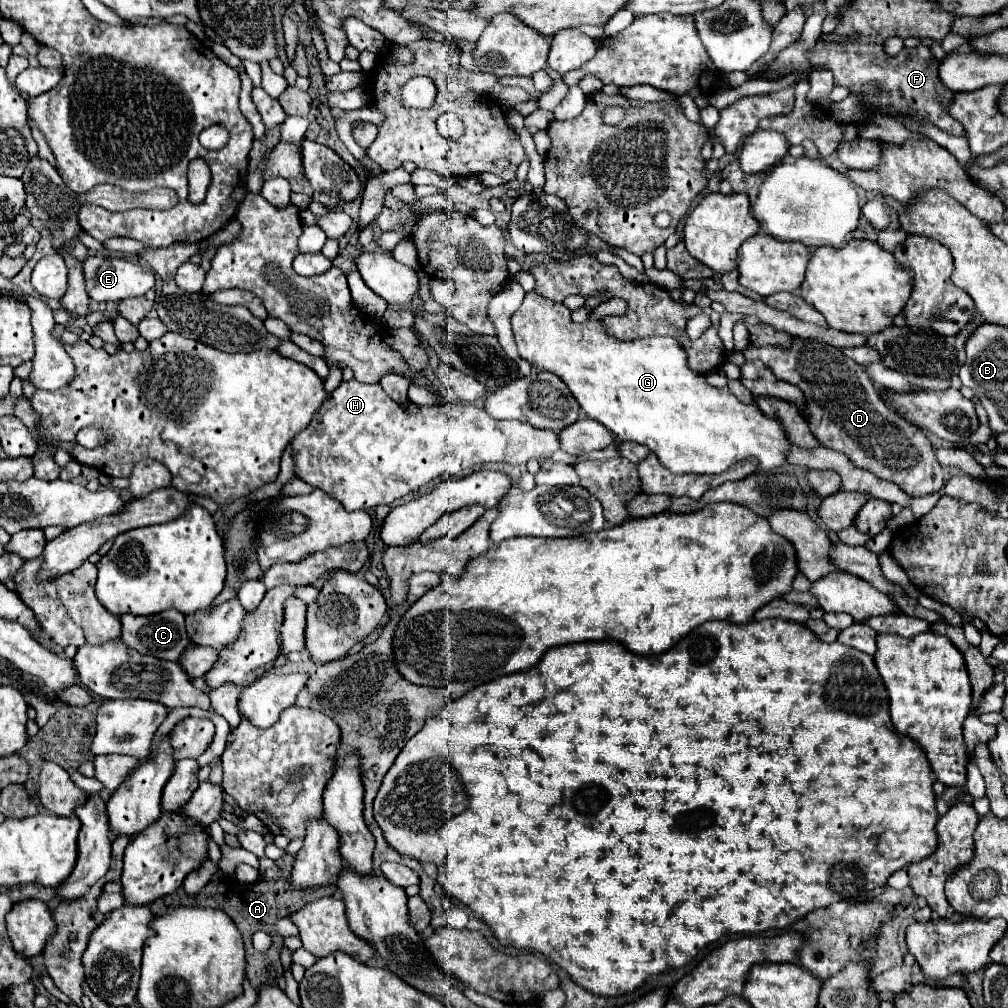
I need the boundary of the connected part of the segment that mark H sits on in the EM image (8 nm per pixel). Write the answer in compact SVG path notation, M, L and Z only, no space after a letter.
M355 378L343 380L337 390L319 406L313 420L291 440L295 460L295 476L303 482L323 490L343 504L347 512L369 510L379 504L391 506L405 494L425 486L429 480L449 472L451 476L479 464L507 462L527 464L527 460L545 460L559 448L557 432L545 432L521 420L493 420L477 404L441 404L421 406L419 412L407 414L395 400L391 400L381 384L363 384Z

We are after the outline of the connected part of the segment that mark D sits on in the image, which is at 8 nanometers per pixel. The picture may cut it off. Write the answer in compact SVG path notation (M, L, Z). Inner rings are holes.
M797 336L789 348L749 346L743 356L745 360L761 360L779 380L797 386L805 394L805 420L821 446L843 452L855 466L873 472L877 478L895 482L911 498L943 488L943 468L935 458L931 440L921 428L887 408L867 372L839 348Z

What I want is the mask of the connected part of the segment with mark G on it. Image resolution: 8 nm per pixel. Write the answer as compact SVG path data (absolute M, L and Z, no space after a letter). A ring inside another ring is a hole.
M527 292L523 304L513 314L513 334L517 340L519 354L531 362L535 370L547 370L557 374L577 398L581 410L601 422L619 440L629 440L647 446L659 462L679 474L721 474L737 460L757 458L759 474L781 474L789 468L787 454L793 448L783 424L761 412L755 404L743 404L735 394L725 388L715 388L705 378L687 366L687 354L681 344L673 338L637 338L631 342L617 340L605 334L601 320L587 320L583 324L571 322L571 312L563 302L555 302Z

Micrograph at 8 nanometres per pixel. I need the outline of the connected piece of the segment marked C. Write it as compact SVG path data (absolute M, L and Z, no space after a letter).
M173 608L163 610L159 614L151 614L151 616L123 614L121 624L123 624L121 640L127 646L135 648L141 654L151 654L151 656L161 658L161 660L177 660L181 656L181 652L191 644L187 634L185 634L185 616Z

